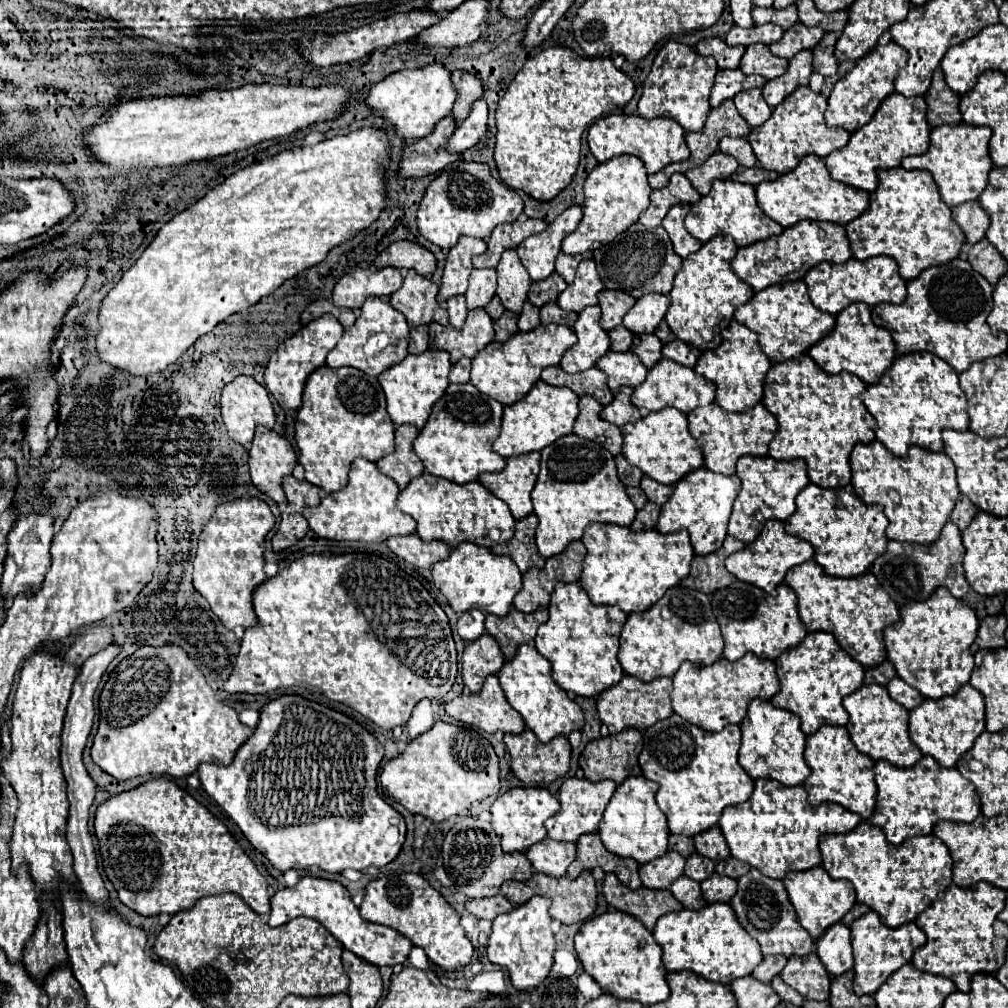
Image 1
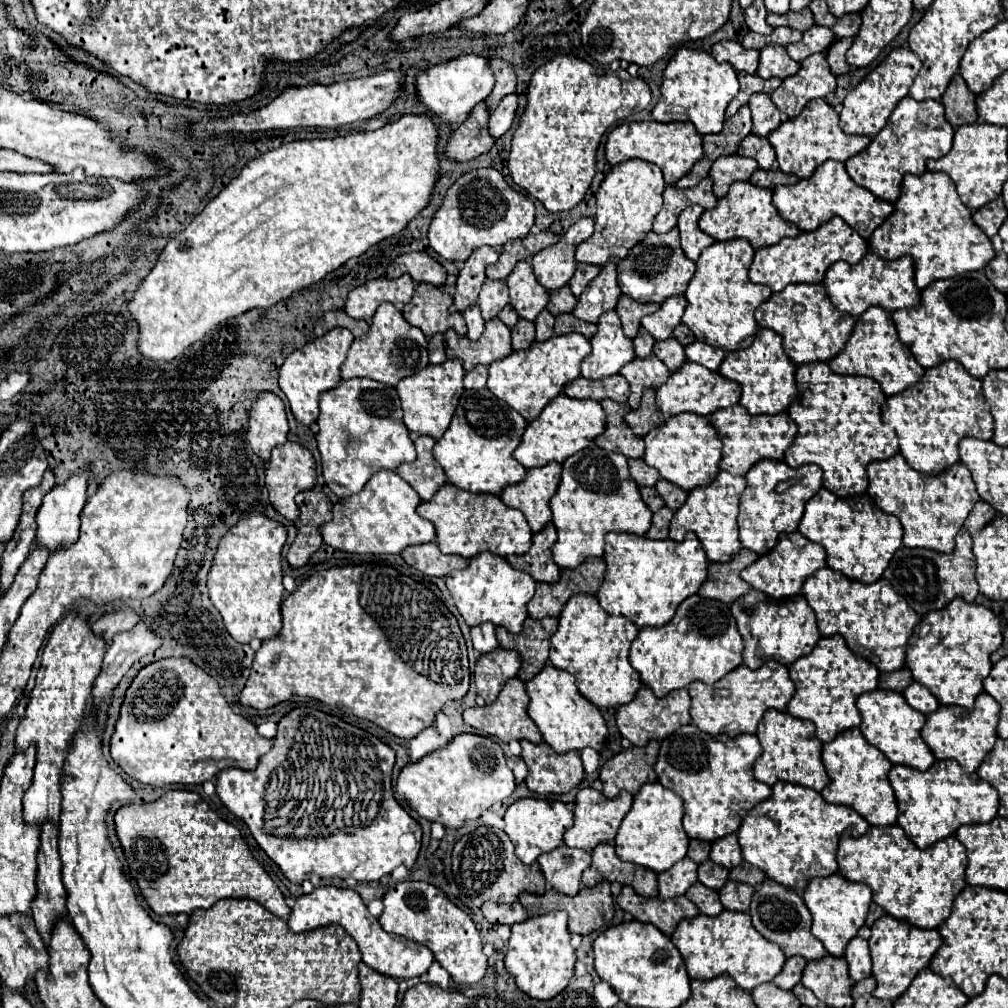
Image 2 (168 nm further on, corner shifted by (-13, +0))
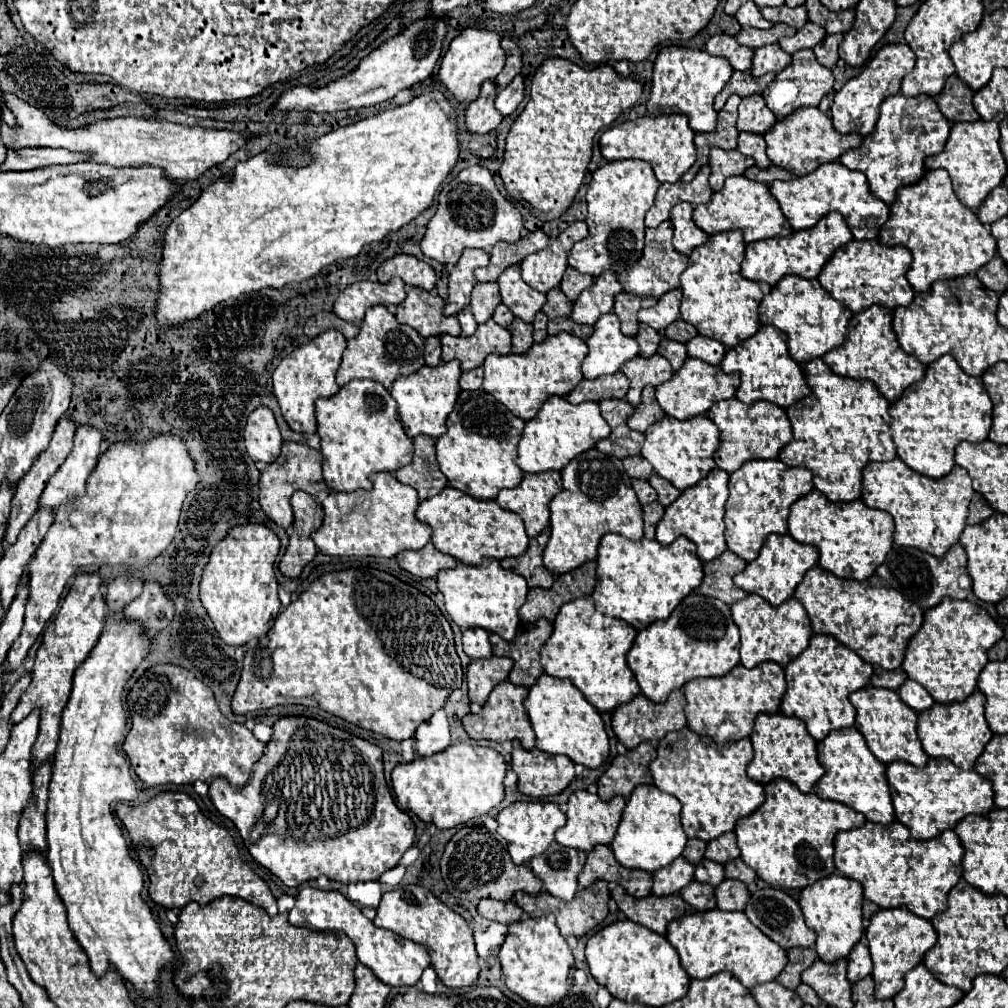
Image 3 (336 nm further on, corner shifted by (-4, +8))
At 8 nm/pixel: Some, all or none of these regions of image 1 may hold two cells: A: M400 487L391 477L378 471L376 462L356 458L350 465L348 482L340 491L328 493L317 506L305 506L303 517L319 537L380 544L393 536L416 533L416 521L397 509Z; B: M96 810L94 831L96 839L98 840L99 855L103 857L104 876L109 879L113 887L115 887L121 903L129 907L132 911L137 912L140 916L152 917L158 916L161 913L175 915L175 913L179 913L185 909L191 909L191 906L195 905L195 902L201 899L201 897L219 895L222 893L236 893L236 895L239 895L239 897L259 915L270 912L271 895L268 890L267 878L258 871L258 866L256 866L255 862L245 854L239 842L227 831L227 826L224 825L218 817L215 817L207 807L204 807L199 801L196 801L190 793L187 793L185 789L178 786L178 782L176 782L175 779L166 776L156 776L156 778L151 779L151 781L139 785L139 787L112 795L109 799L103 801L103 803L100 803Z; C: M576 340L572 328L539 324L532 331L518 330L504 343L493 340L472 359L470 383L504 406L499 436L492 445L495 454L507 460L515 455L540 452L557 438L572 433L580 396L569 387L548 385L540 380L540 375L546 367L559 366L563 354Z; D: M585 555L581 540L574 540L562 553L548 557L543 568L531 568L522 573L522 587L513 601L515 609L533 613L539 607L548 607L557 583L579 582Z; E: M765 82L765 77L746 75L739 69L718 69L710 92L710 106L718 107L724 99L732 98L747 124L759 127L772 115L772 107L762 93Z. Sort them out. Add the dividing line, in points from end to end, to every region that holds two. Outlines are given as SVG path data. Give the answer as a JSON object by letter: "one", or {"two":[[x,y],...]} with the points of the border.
{"A":"one","B":"one","C":{"two":[[540,380],[522,398],[504,406]]},"D":"one","E":{"two":[[761,88],[745,88],[731,97]]}}

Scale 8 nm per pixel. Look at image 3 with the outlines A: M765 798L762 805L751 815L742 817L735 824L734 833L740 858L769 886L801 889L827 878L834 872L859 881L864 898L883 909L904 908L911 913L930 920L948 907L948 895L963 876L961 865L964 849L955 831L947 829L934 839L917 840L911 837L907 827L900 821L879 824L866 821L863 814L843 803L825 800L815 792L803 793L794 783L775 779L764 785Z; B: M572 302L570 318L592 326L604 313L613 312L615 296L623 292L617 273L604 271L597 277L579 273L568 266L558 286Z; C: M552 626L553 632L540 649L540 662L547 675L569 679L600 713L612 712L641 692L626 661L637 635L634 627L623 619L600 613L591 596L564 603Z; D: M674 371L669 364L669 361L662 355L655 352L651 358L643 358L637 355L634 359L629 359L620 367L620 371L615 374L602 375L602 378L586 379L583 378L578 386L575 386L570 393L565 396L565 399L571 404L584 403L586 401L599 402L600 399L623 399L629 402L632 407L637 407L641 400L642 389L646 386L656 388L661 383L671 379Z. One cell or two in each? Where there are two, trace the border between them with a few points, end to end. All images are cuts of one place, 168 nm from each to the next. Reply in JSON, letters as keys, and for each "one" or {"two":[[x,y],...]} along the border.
{"A":{"two":[[865,820],[857,828],[840,830],[834,837],[833,864],[836,871]]},"B":{"two":[[594,277],[590,285],[572,302]]},"C":"one","D":{"two":[[620,370],[629,382],[624,396],[625,399]]}}

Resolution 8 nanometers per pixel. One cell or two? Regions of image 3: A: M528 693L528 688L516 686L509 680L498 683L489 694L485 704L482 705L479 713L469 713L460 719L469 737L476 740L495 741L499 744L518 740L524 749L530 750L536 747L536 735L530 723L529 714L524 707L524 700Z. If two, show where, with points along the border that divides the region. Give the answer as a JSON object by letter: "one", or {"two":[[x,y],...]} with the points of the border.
{"A":"one"}

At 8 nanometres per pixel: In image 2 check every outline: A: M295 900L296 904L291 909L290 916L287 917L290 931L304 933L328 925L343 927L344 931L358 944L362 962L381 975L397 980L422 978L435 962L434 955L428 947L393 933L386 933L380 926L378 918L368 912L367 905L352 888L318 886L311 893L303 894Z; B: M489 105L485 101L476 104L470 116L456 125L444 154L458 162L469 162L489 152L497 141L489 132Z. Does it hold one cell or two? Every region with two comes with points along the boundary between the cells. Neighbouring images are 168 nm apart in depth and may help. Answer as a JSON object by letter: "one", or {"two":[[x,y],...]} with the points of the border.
{"A":"one","B":"one"}

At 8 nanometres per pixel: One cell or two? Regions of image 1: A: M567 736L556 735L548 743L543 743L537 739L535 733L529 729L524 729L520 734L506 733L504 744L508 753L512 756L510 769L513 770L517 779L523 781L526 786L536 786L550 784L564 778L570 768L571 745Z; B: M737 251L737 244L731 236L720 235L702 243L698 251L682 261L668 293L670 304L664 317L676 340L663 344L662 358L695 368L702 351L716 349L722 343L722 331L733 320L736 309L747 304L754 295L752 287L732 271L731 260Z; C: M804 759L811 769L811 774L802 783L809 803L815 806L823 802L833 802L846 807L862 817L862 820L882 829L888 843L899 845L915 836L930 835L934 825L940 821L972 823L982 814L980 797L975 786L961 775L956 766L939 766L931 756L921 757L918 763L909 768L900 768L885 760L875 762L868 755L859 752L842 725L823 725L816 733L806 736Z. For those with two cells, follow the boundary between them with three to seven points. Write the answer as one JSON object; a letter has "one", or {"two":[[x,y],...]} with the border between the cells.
{"A":"one","B":{"two":[[676,339],[679,338],[701,351]]},"C":{"two":[[876,762],[873,765],[876,785],[875,803],[866,820]]}}

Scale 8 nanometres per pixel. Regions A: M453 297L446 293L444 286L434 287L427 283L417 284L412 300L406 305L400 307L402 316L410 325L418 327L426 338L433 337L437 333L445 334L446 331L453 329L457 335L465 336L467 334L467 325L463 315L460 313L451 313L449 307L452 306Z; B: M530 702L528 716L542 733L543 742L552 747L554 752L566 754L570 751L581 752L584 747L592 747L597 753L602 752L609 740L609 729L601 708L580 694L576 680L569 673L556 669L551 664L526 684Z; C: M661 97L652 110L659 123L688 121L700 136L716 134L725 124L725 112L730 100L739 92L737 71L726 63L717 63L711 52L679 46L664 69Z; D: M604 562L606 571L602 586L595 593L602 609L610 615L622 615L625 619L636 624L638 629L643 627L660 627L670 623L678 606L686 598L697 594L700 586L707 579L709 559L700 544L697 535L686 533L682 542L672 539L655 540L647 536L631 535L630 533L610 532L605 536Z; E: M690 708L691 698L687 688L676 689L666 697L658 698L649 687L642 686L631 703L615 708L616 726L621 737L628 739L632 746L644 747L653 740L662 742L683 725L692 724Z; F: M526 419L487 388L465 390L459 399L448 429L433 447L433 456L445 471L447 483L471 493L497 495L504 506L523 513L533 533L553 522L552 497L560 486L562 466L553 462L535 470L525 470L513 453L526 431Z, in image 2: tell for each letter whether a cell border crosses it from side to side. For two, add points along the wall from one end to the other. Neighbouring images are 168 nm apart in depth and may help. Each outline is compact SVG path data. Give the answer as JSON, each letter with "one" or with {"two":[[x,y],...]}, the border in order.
{"A":"one","B":"one","C":"one","D":"one","E":"one","F":{"two":[[527,470],[522,480],[507,486],[499,496]]}}

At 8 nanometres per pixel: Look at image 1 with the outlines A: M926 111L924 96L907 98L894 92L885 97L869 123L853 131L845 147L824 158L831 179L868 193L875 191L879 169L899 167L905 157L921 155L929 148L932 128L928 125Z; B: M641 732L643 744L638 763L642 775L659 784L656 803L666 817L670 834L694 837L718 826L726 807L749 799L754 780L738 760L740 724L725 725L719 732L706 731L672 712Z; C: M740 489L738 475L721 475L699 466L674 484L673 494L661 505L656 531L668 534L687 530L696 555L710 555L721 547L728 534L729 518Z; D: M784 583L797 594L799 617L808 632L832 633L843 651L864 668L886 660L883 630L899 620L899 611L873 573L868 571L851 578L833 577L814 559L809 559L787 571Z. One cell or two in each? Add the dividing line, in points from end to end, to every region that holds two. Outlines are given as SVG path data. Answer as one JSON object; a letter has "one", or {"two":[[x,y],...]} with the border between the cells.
{"A":"one","B":"one","C":"one","D":"one"}

